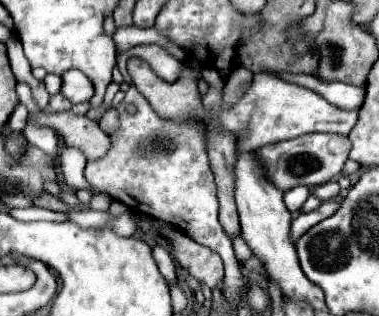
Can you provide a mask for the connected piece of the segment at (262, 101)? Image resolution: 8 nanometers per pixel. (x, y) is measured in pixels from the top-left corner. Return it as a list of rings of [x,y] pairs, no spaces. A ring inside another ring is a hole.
[[[271,72],[255,74],[249,90],[231,110],[221,110],[221,96],[223,96],[223,90],[209,88],[207,94],[203,96],[203,104],[207,110],[219,112],[219,118],[217,118],[219,128],[229,130],[231,134],[243,132],[243,138],[237,142],[237,150],[259,150],[263,146],[299,138],[311,132],[349,134],[351,128],[357,124],[357,114],[359,114],[359,108],[355,110],[337,108],[329,104],[325,98],[321,98],[319,94],[315,94],[313,90],[285,82],[283,78]]]

